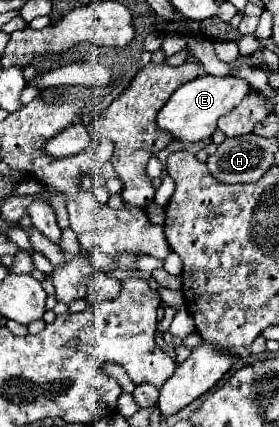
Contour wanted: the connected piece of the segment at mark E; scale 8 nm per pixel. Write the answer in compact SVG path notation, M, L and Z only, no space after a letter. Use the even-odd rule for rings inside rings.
M196 77L172 93L168 103L156 115L156 125L158 129L168 131L176 141L182 143L198 143L210 139L210 135L216 131L218 117L232 111L248 95L248 91L250 83L240 77Z

